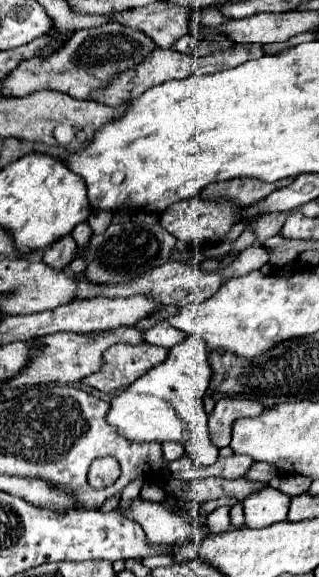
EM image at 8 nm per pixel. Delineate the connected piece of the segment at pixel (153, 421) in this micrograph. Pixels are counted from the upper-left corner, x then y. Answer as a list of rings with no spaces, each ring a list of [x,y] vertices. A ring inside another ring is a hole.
[[[186,337],[170,349],[168,359],[162,365],[156,365],[146,375],[138,377],[130,387],[112,397],[106,421],[128,441],[178,441],[186,447],[196,465],[212,465],[218,457],[218,447],[210,443],[202,405],[210,377],[212,371],[206,347],[198,341],[198,337]]]

